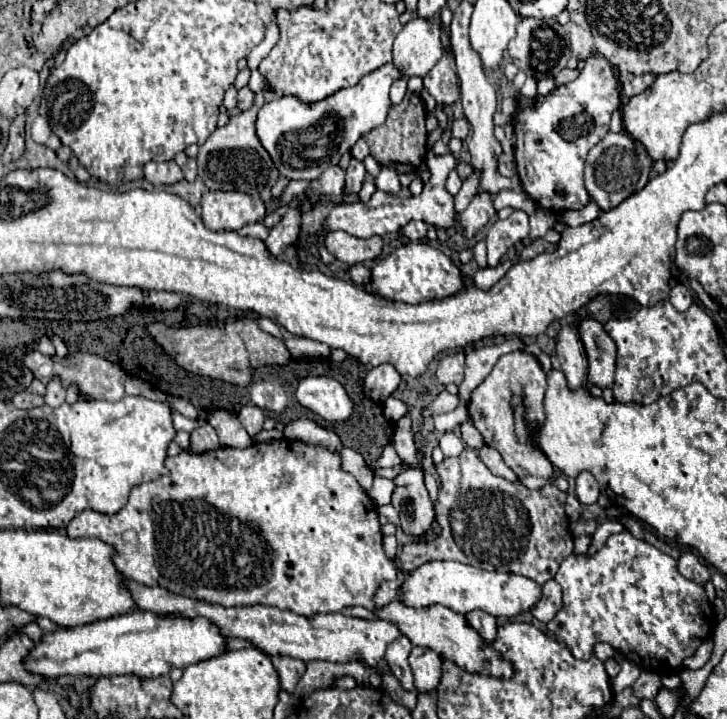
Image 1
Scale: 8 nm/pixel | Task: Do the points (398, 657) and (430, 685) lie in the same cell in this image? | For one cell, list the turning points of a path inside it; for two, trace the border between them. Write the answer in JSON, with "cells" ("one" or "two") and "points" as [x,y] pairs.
{"cells":"two","points":[[413,646],[409,657],[409,665],[413,674],[415,689]]}

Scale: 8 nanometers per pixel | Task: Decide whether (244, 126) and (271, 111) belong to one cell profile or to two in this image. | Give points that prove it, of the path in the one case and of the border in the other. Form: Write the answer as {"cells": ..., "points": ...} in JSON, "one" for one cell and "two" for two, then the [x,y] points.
{"cells":"two","points":[[265,102],[257,113],[256,132],[262,146],[272,157],[281,175]]}

